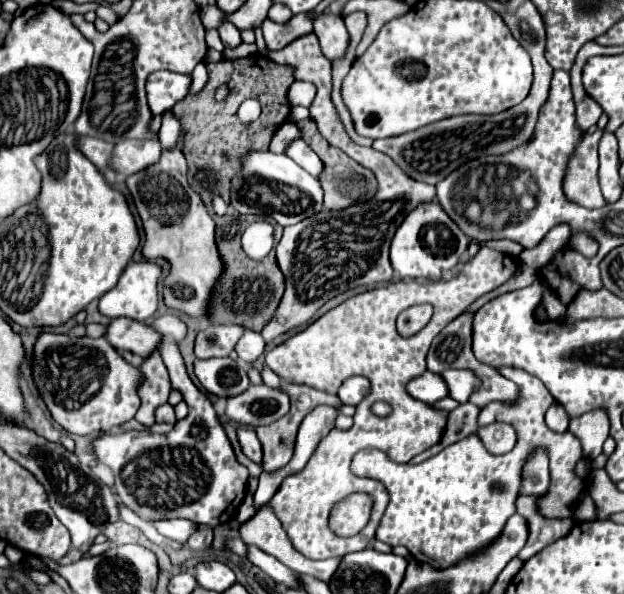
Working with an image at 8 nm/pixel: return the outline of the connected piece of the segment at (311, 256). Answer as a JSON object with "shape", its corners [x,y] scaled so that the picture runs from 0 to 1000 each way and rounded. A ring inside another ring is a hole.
{"shape":[[[490,57],[474,71],[465,71],[462,81],[433,86],[431,98],[465,111],[471,118],[474,135],[497,135],[506,145],[506,165],[497,178],[497,199],[510,209],[513,226],[538,249],[554,256],[583,283],[596,286],[606,303],[606,323],[596,337],[571,347],[558,347],[551,354],[516,354],[471,380],[455,384],[449,407],[442,411],[442,441],[455,461],[458,488],[439,525],[439,535],[417,559],[426,576],[442,566],[458,562],[478,549],[487,549],[503,525],[542,492],[551,492],[580,478],[612,478],[628,471],[628,448],[622,434],[628,394],[635,380],[647,370],[647,360],[663,354],[676,340],[689,340],[699,327],[699,316],[679,306],[660,306],[622,263],[606,259],[596,249],[580,249],[567,242],[548,215],[548,205],[535,185],[529,168],[532,155],[532,128],[529,128],[529,101],[519,98],[510,77],[510,64],[503,57]]]}

